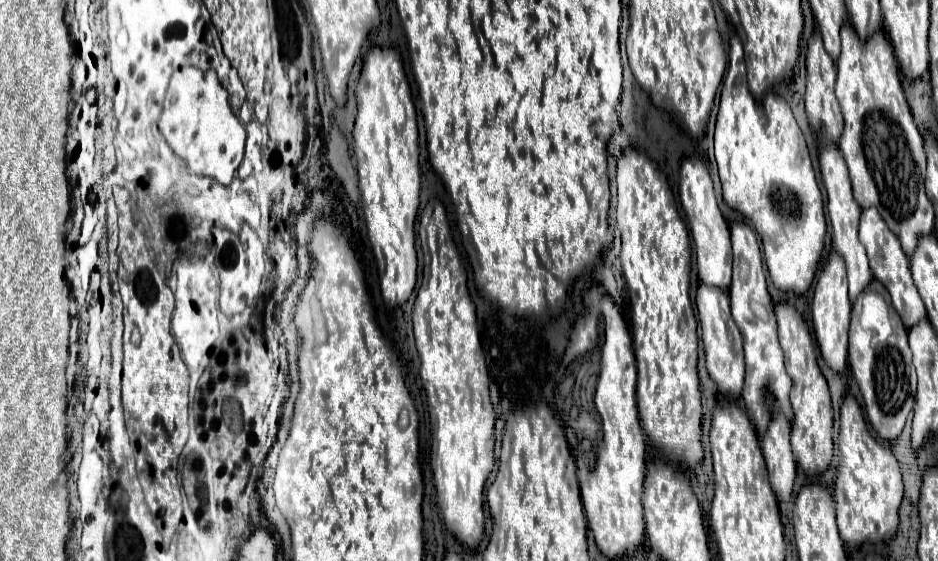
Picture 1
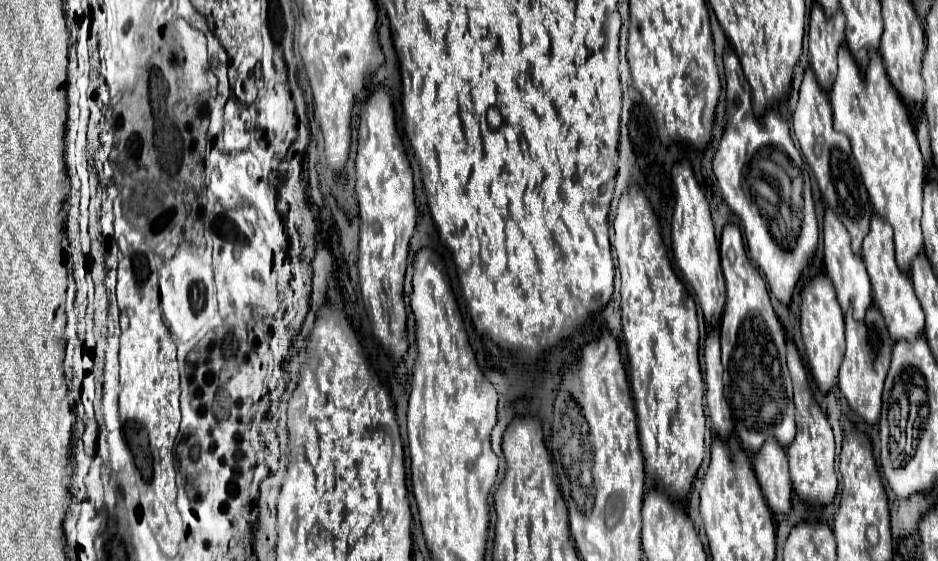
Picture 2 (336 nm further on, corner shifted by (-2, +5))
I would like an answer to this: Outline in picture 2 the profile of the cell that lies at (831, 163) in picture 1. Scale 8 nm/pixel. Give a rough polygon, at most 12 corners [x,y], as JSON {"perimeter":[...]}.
{"perimeter":[[826,210],[824,268],[842,308],[862,320],[870,278],[844,224]]}

